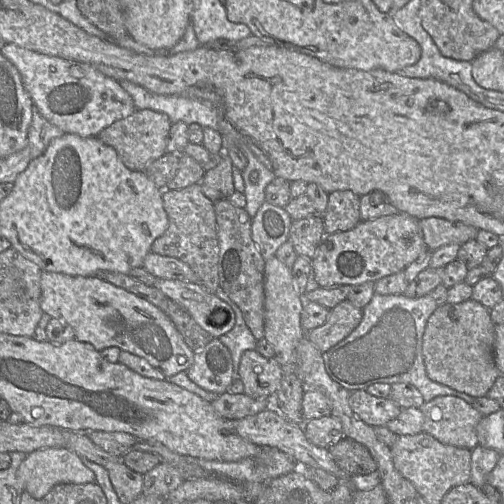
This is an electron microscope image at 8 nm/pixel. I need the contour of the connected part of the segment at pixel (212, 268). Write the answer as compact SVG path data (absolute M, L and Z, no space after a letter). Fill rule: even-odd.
M200 183L180 190L162 191L163 206L168 215L168 227L151 246L151 251L174 257L186 263L199 278L199 284L215 293L220 287L218 276L219 243L214 202L202 192Z

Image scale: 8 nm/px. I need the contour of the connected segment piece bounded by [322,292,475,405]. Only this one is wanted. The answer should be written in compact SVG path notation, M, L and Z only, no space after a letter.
M375 292L370 302L362 309L362 320L359 325L346 338L322 352L328 375L348 391L365 390L375 383L390 385L409 383L419 390L425 402L439 396L455 396L471 405L475 401L474 397L434 382L427 376L422 354L423 334L429 317L437 307L437 303L429 294L419 298L410 298L404 294L381 295Z

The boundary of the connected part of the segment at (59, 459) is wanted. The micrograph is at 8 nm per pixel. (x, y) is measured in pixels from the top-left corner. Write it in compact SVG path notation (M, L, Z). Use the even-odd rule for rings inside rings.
M43 448L27 454L22 460L17 469L17 481L22 491L41 499L59 484L95 483L96 477L74 451L66 448Z

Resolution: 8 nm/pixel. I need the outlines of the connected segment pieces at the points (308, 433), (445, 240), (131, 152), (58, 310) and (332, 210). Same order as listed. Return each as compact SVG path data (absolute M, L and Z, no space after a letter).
M332 415L305 421L303 431L308 441L322 448L329 448L344 438L340 420Z
M439 217L419 219L423 239L428 249L434 251L444 245L462 245L476 239L478 228L460 221L451 221Z
M151 109L135 110L126 118L120 119L103 129L96 137L117 152L123 164L133 171L145 171L154 160L167 152L171 121L162 112Z
M59 272L41 273L41 309L45 314L69 324L75 333L75 340L90 343L97 351L107 347L118 347L146 359L166 377L186 371L194 359L192 350L184 341L169 317L160 308L143 297L133 294L97 276L72 276Z
M350 190L329 193L322 218L326 235L354 228L361 221L360 196Z

